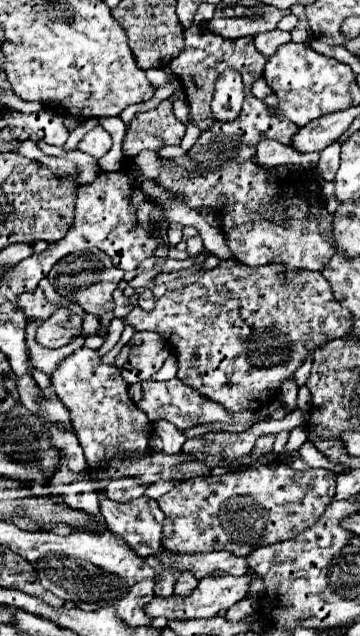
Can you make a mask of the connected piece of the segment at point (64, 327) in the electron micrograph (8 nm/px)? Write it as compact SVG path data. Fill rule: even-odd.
M58 309L36 333L36 341L44 347L58 349L82 335L82 317L70 309Z

